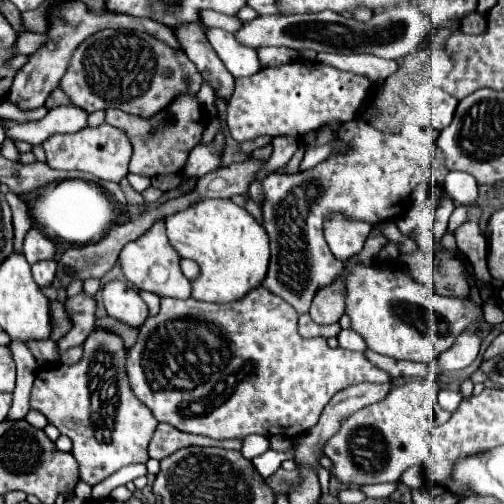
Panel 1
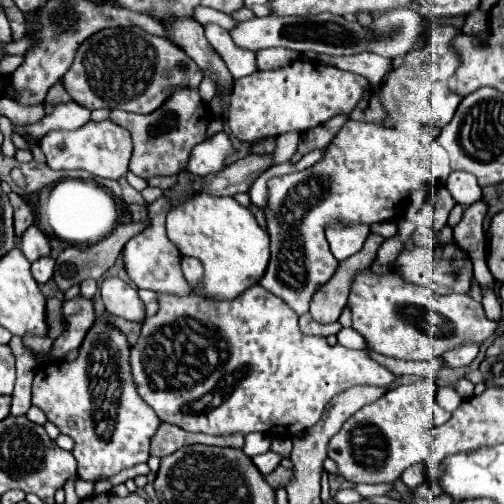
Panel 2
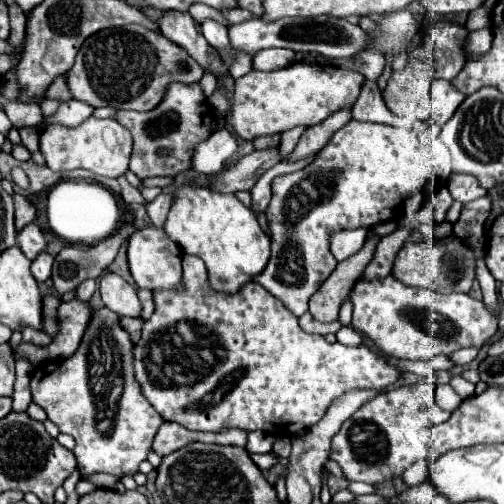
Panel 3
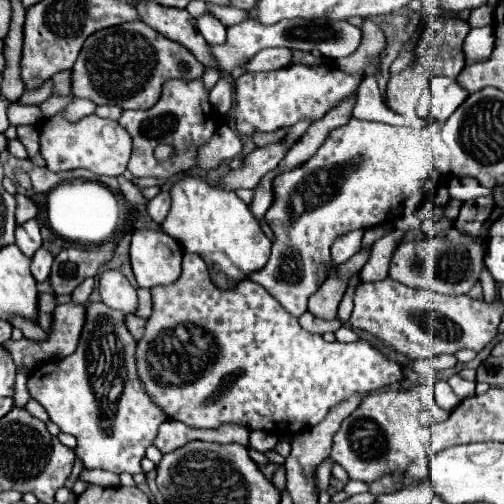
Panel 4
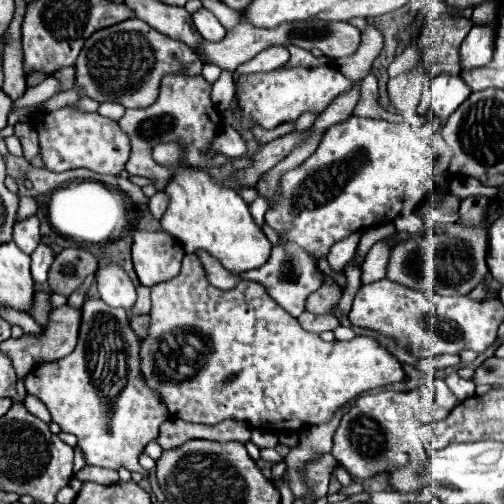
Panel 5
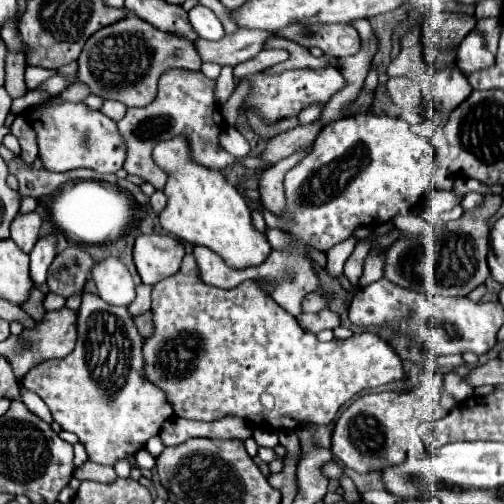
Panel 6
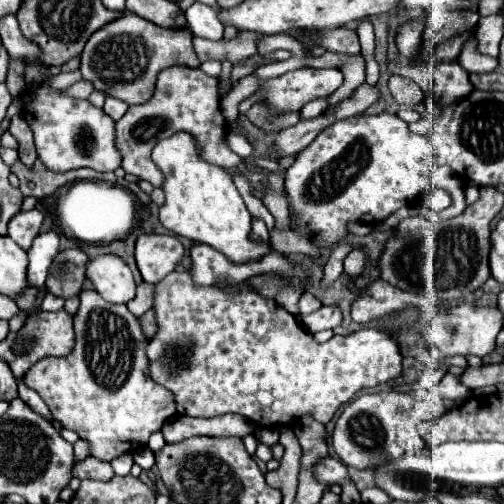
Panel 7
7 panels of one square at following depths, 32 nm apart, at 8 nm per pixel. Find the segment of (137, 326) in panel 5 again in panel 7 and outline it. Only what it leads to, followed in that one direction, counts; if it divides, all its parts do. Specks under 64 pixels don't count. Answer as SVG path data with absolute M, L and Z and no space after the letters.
M150 310L146 312L144 316L140 316L140 324L144 328L144 334L148 338L152 338L156 332L158 332L158 322L156 322L156 310Z

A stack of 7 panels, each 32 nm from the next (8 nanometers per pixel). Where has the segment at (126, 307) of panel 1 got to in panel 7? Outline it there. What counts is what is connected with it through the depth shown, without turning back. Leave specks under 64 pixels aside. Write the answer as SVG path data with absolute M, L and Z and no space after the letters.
M114 254L94 256L86 264L86 278L106 300L114 304L126 304L132 300L136 282L128 264Z

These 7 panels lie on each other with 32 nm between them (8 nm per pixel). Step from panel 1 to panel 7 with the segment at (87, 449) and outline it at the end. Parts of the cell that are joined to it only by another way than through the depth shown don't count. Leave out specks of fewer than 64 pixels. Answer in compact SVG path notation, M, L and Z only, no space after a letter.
M82 290L78 294L80 308L74 316L76 346L68 356L48 356L38 360L26 374L24 382L34 388L48 404L52 418L64 428L78 432L80 438L90 442L90 454L100 460L112 460L124 452L134 452L148 444L154 430L160 430L164 420L176 414L174 394L162 384L150 378L150 362L146 356L148 338L140 326L140 320L128 312L126 304L112 304L104 300L96 290Z

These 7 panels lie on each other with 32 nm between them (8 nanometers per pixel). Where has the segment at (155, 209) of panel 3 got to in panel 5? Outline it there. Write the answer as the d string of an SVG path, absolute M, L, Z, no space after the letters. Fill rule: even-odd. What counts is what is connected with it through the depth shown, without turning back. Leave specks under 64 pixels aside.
M156 192L152 198L150 198L150 212L156 216L156 218L160 218L162 214L164 214L164 210L166 210L166 206L168 206L168 196L164 194L164 192ZM164 231L136 232L132 244L132 262L140 284L154 286L180 272L184 258L182 244Z

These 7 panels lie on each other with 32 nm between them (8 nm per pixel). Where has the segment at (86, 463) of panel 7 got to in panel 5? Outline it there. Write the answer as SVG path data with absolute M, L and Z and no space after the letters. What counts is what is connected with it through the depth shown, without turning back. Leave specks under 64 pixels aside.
M84 466L80 472L76 472L78 480L90 480L90 482L98 482L98 484L114 484L118 480L118 472L110 470L110 468L100 468L100 466Z

